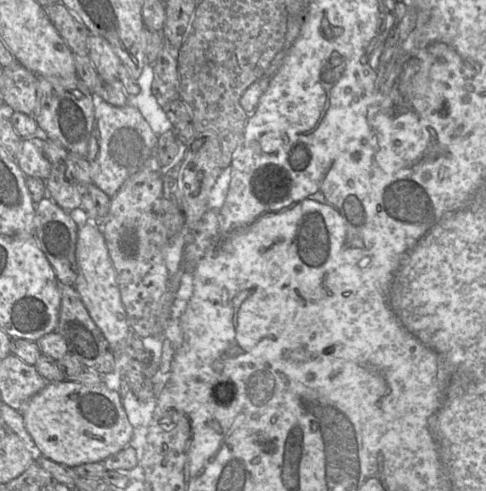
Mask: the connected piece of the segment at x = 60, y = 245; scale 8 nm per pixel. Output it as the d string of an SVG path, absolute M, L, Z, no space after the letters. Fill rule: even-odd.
M43 198L36 204L33 235L38 247L51 264L60 284L74 286L78 277L76 260L76 242L78 226L69 212L63 210L54 201Z

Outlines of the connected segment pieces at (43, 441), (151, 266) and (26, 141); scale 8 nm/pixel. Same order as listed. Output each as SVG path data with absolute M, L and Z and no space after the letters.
M70 380L48 382L28 401L21 413L26 430L40 453L71 468L103 462L129 446L133 435L133 427L122 406L122 397L103 383L85 385Z
M154 155L111 197L109 212L102 226L130 329L141 338L154 335L160 300L167 290L164 248L169 240L167 229L153 212L153 204L162 197L162 190L162 166Z
M42 133L33 136L22 139L17 164L26 177L46 180L50 174L50 163L44 154L46 137Z

